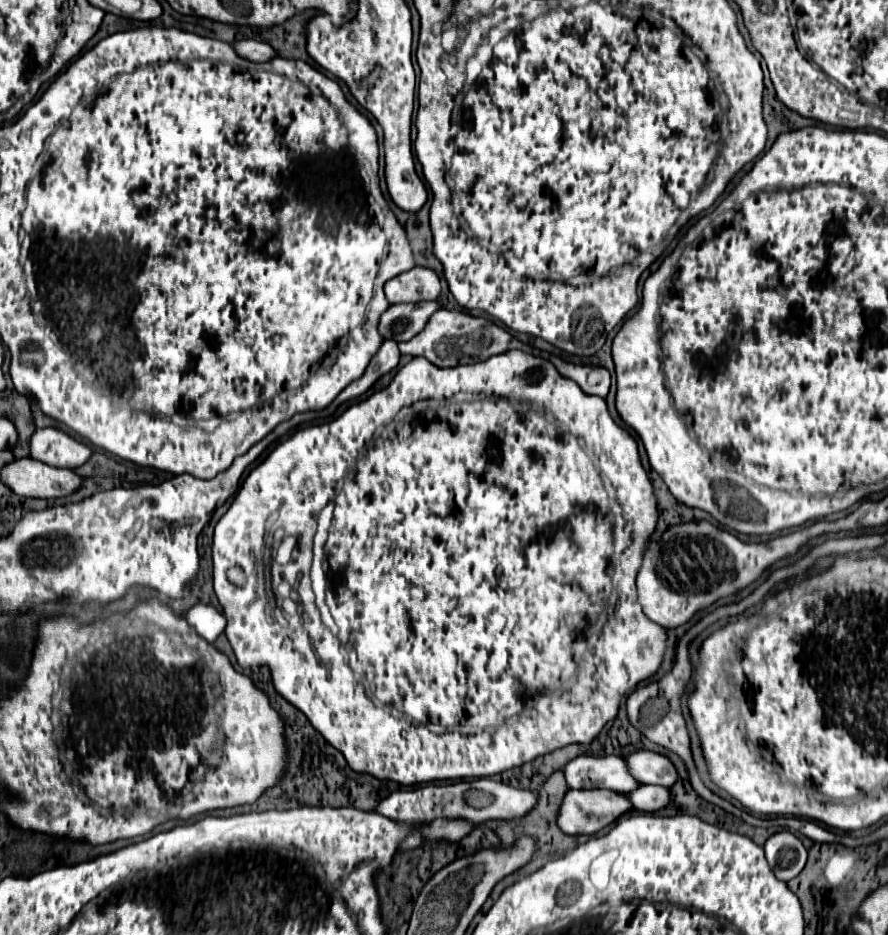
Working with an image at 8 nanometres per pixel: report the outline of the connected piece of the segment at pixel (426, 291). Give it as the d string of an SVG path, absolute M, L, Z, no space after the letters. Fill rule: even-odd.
M414 267L398 277L390 279L384 287L388 301L394 303L418 303L434 301L440 295L440 279L432 269Z

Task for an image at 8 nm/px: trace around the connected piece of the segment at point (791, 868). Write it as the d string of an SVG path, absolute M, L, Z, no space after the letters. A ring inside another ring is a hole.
M780 831L768 837L764 843L766 851L766 861L770 863L774 875L778 875L780 881L790 881L794 879L806 865L806 849L802 841L790 833L790 831Z

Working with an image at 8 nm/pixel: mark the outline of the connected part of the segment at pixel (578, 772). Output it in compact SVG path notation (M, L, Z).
M580 755L564 767L564 775L570 789L612 789L630 793L634 787L640 787L640 783L632 779L624 757L618 755Z

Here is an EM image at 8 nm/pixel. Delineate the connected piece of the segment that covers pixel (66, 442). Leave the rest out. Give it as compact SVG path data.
M52 427L38 429L32 437L30 449L32 449L30 455L34 459L40 459L42 463L48 463L52 467L66 467L66 469L76 469L84 465L92 455L92 449L88 445Z

